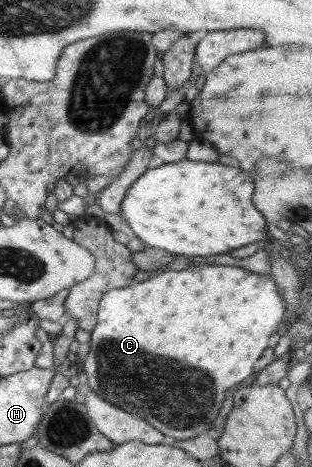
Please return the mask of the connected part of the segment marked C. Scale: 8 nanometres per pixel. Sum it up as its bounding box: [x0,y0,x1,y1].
[79,266,289,440]

